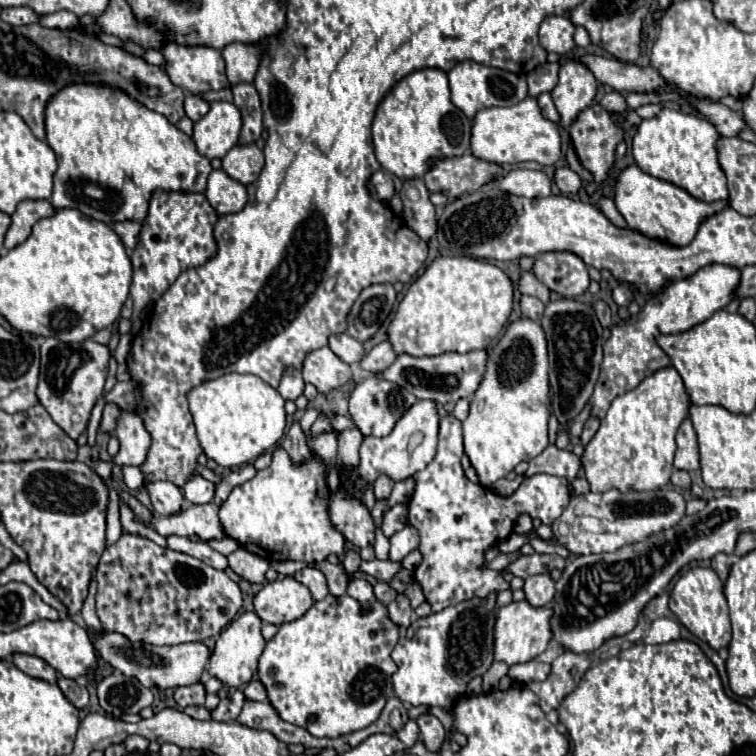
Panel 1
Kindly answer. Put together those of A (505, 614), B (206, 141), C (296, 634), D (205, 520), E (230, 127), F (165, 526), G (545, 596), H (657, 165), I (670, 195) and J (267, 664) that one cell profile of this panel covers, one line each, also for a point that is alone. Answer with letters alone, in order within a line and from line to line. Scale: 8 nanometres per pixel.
A
B E
C J
D F
G
H
I

